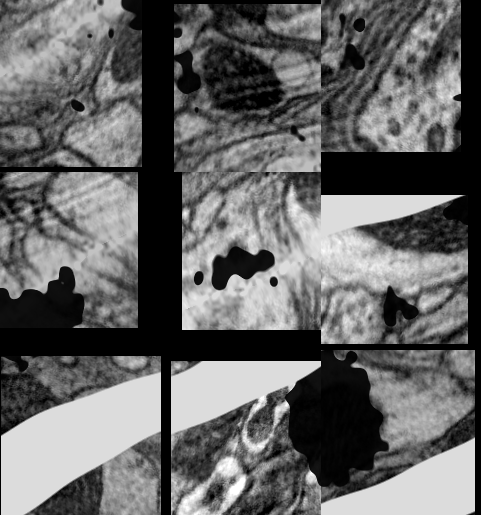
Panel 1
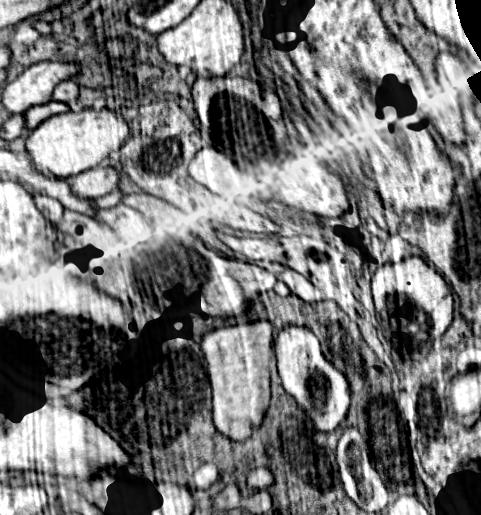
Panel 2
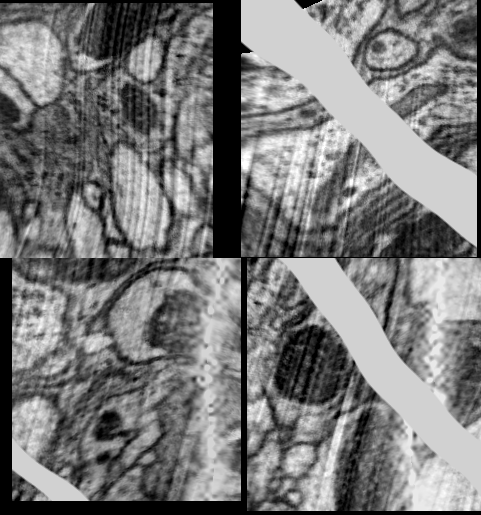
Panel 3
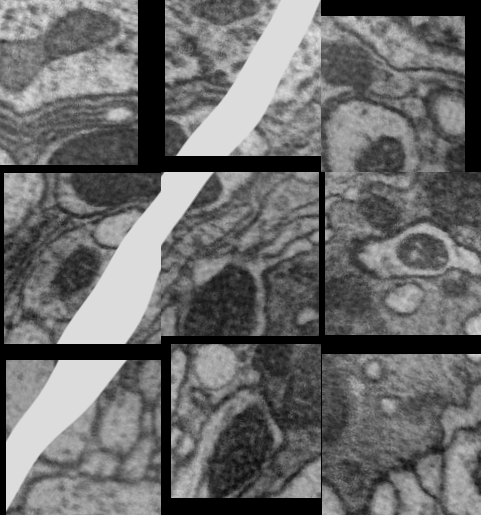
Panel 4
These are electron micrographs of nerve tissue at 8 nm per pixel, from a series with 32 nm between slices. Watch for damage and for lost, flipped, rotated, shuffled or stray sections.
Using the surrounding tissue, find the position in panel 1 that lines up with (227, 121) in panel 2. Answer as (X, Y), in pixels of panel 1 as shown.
(131, 44)

